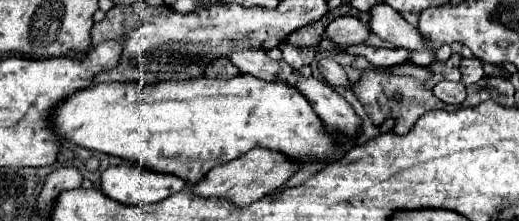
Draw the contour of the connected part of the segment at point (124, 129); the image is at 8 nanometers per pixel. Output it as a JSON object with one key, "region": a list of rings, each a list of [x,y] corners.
{"region":[[[237,74],[229,80],[213,80],[213,78],[191,78],[191,80],[167,80],[167,82],[155,82],[155,84],[135,84],[135,82],[109,82],[109,84],[95,84],[95,86],[89,86],[89,88],[83,88],[83,90],[77,90],[75,94],[63,98],[49,114],[49,126],[53,128],[53,132],[63,140],[63,142],[69,142],[73,146],[81,146],[81,148],[87,148],[87,150],[95,150],[95,152],[103,152],[103,154],[111,154],[111,156],[117,156],[117,158],[125,158],[125,160],[135,160],[135,162],[141,162],[145,164],[149,170],[155,170],[155,172],[167,172],[167,174],[175,174],[179,178],[183,178],[187,184],[193,184],[193,182],[199,182],[213,166],[217,166],[217,162],[229,162],[233,158],[239,158],[241,154],[253,150],[255,146],[259,148],[271,148],[271,150],[279,150],[281,154],[285,154],[289,160],[305,166],[305,164],[315,164],[315,162],[323,162],[323,160],[329,160],[333,158],[337,152],[341,152],[341,144],[333,138],[333,134],[327,132],[323,120],[315,114],[311,102],[293,86],[293,84],[287,84],[283,80],[273,80],[273,82],[267,82],[267,80],[261,80],[261,78],[255,78],[253,74]]]}

